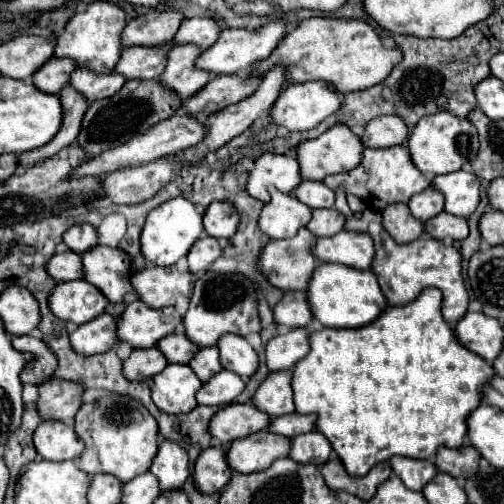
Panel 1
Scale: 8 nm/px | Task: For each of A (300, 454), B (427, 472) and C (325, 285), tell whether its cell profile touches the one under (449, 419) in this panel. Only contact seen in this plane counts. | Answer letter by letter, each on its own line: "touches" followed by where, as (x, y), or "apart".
A: touches (324, 437)
B: touches (410, 457)
C: touches (357, 327)

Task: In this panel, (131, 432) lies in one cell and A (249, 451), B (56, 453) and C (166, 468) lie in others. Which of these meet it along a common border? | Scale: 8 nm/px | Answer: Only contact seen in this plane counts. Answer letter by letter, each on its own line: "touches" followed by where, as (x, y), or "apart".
A: apart
B: touches (79, 440)
C: touches (154, 456)

